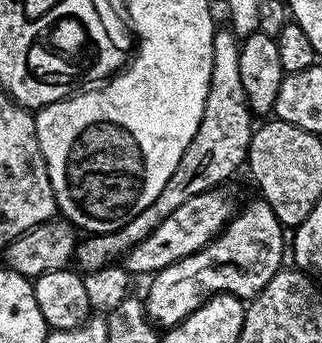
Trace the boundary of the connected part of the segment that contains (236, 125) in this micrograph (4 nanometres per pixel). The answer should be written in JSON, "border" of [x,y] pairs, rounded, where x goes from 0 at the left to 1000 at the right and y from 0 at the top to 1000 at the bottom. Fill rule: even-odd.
{"border":[[[674,82],[658,108],[658,204],[652,207],[652,254],[634,292],[627,359],[615,359],[615,382],[602,382],[602,405],[590,405],[590,429],[553,464],[553,487],[540,487],[540,510],[528,510],[516,545],[503,545],[503,569],[466,592],[453,615],[441,615],[404,650],[391,650],[351,679],[289,679],[264,688],[239,711],[230,773],[264,799],[332,773],[370,764],[398,729],[441,708],[463,691],[525,627],[540,627],[578,580],[602,580],[602,569],[627,569],[643,551],[668,551],[699,536],[696,525],[755,484],[770,464],[770,431],[789,373],[789,332],[770,306],[770,280],[752,254],[752,207],[739,207],[748,122],[717,82]]]}

